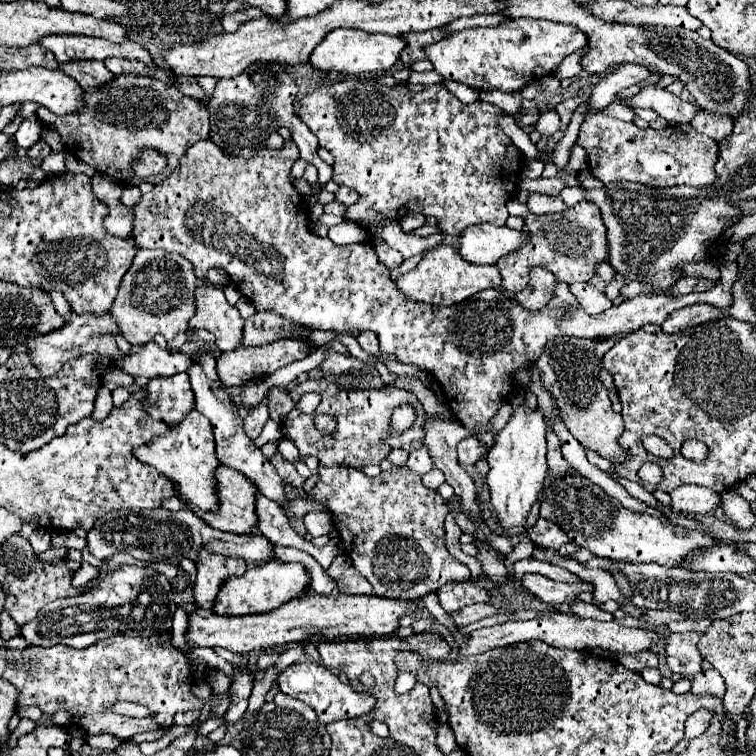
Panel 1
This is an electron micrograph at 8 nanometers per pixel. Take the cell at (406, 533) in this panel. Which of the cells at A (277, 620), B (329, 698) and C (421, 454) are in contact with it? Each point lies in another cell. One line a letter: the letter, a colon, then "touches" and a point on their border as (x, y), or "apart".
A: touches (395, 598)
B: apart
C: touches (413, 472)

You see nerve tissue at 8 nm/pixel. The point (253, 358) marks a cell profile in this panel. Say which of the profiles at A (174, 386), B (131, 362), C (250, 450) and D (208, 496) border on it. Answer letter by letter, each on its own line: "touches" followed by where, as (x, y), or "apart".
A: apart
B: apart
C: touches (216, 372)
D: apart

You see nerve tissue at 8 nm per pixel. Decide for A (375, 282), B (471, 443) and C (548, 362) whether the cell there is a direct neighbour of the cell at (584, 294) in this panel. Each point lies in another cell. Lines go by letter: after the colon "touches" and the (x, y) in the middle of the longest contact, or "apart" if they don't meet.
A: touches (583, 308)
B: apart
C: apart

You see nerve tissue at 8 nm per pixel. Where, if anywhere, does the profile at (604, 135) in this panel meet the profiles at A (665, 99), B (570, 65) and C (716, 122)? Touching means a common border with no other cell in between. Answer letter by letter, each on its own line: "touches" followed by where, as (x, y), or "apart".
A: touches (679, 123)
B: apart
C: touches (703, 133)

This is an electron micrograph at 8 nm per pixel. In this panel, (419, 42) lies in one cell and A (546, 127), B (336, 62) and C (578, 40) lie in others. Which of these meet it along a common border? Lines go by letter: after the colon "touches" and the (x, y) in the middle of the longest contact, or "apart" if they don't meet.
A: apart
B: touches (403, 49)
C: touches (432, 44)

